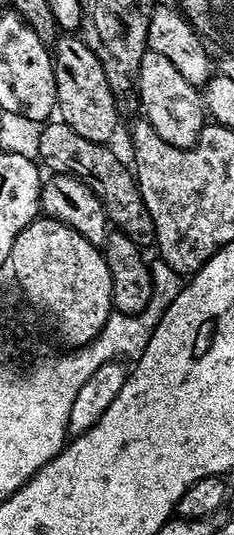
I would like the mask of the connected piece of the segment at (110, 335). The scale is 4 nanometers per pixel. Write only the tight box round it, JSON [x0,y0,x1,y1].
[76,259,181,376]

